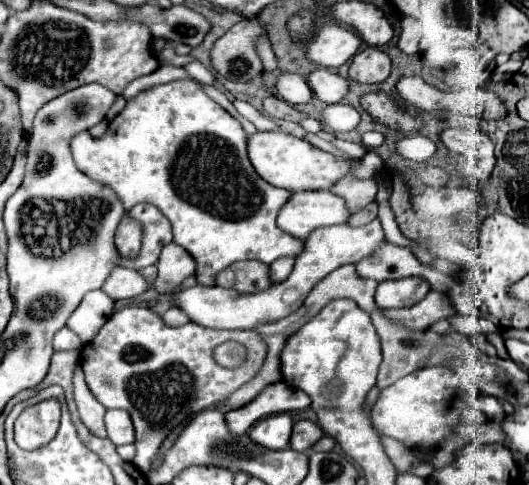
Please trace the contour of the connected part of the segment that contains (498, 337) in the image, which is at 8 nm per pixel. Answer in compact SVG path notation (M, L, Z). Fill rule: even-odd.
M491 333L489 335L486 335L486 338L489 342L491 342L495 346L498 356L500 358L505 360L512 360L507 354L507 351L504 345L504 339L501 334Z

